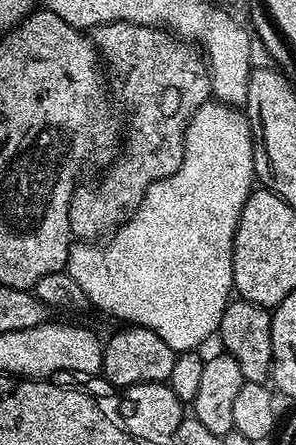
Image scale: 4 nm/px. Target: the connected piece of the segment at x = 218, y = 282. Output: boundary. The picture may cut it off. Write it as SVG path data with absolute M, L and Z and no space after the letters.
M220 101L204 103L198 111L189 119L185 130L185 152L179 169L171 177L155 181L145 191L143 201L136 211L98 245L93 241L77 241L70 246L69 262L67 270L71 277L75 277L76 283L87 293L90 304L98 307L105 315L113 319L125 319L132 326L151 329L171 345L171 349L178 353L182 351L197 351L221 330L221 318L225 312L225 306L231 301L234 294L233 286L233 234L237 231L237 222L243 213L243 205L247 201L250 191L254 190L255 176L253 173L253 132L249 129L249 120L240 110L234 109Z

